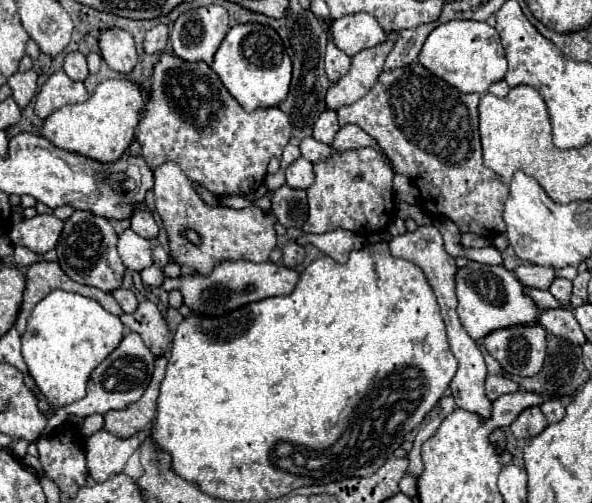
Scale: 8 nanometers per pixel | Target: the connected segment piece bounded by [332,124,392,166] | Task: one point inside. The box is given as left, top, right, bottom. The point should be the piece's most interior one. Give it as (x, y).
(348, 137)

